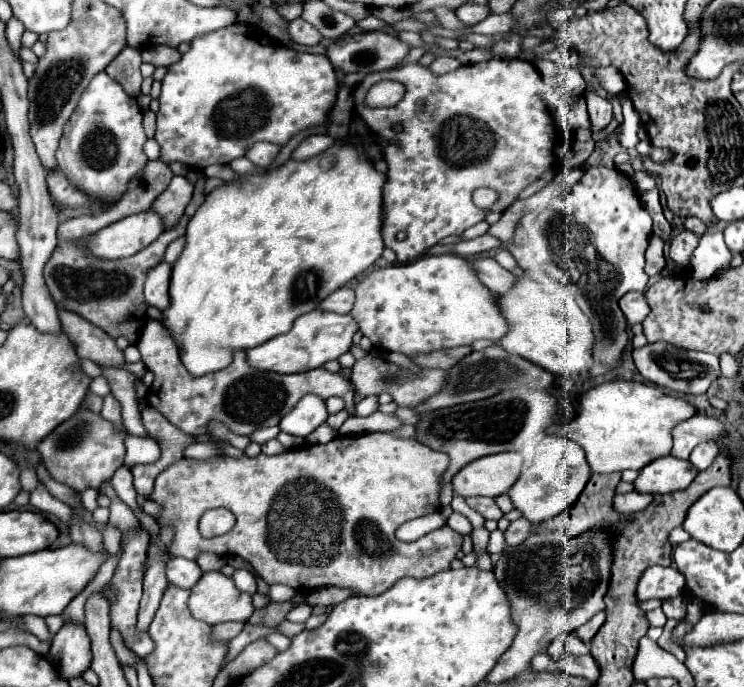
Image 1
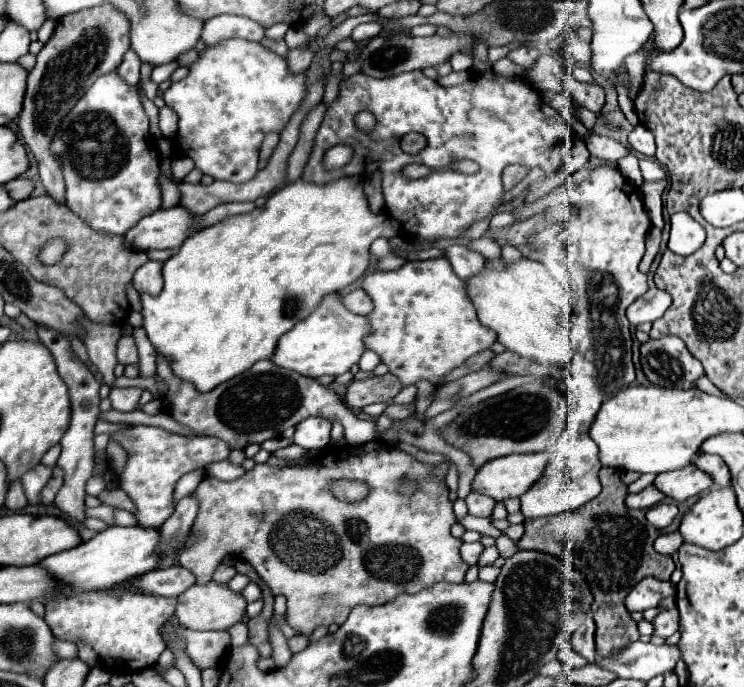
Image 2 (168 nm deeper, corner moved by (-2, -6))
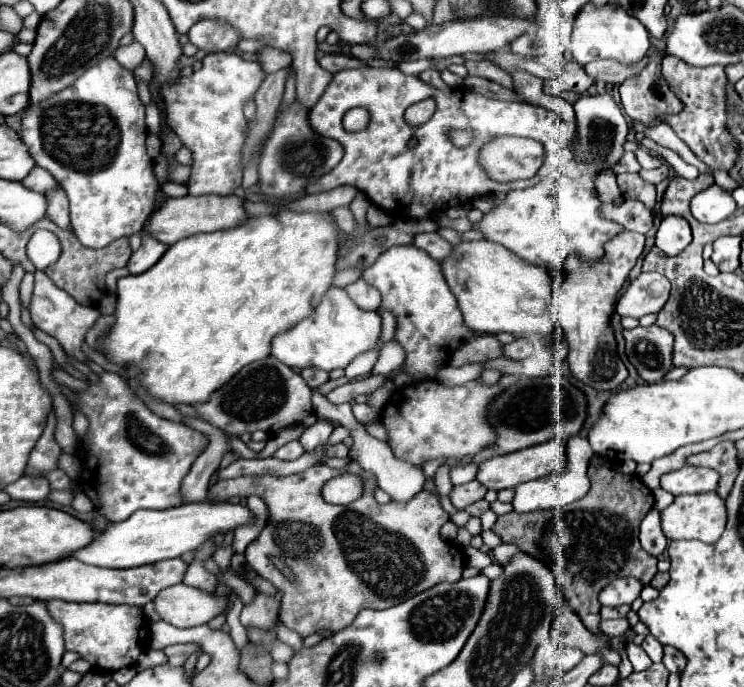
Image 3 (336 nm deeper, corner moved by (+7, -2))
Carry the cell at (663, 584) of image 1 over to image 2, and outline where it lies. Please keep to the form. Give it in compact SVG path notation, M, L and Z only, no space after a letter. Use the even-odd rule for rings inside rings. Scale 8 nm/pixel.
M650 576L650 578L640 580L632 588L632 592L626 596L626 608L630 612L656 608L664 598L674 596L674 592L676 592L676 586L672 582L664 582L664 580Z

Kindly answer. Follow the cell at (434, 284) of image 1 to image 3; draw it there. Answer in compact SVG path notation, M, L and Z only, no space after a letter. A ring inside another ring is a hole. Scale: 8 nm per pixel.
M413 244L391 246L379 260L363 270L367 284L373 284L381 296L381 310L391 310L397 316L397 342L405 348L405 372L419 378L433 378L439 362L449 362L451 354L471 338L471 330L465 326L461 310L453 292L445 284L441 264L427 252L421 252Z

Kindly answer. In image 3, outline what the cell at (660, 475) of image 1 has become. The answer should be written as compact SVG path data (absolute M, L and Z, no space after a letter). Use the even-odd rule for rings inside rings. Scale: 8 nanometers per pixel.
M685 466L681 470L669 472L661 478L661 486L669 490L673 496L679 494L697 494L697 492L713 492L719 484L719 476L711 468L695 468Z

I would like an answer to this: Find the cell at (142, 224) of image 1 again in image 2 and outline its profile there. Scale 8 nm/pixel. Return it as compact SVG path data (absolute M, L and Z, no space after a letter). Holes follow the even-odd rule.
M182 206L156 210L124 234L124 244L142 252L178 248L192 234L192 218L194 216L188 214Z

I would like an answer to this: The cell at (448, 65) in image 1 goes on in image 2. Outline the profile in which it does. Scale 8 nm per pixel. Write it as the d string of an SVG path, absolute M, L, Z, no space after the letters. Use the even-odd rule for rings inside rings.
M450 72L448 76L438 78L438 84L440 84L440 86L456 86L456 84L466 82L468 78L470 78L470 74L468 74L468 72Z

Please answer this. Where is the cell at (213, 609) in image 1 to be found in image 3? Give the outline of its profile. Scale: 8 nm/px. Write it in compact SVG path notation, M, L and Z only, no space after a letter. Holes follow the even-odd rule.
M177 584L161 590L153 604L161 620L175 624L177 628L207 624L227 606L225 600L219 600L207 592L199 592L199 588L191 588L187 584Z

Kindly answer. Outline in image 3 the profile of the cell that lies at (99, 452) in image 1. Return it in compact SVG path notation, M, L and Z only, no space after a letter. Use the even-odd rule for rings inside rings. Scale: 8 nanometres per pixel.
M23 476L17 482L9 484L5 492L13 500L25 500L25 502L39 502L45 500L47 494L51 492L49 482L45 478L33 478L33 476Z

